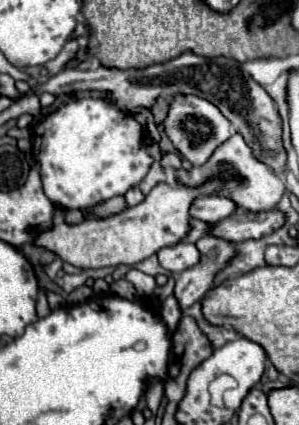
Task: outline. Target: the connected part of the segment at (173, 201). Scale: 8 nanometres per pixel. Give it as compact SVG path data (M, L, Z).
M220 163L220 175L210 177L198 187L186 187L176 183L174 187L168 183L158 183L144 197L142 203L130 207L118 215L106 219L86 219L80 225L68 225L64 221L54 223L54 229L40 233L36 237L36 245L56 253L62 261L72 263L80 269L98 269L98 267L116 267L116 265L136 265L146 257L154 255L158 249L180 243L190 233L190 205L200 195L214 195L226 183L226 167Z

